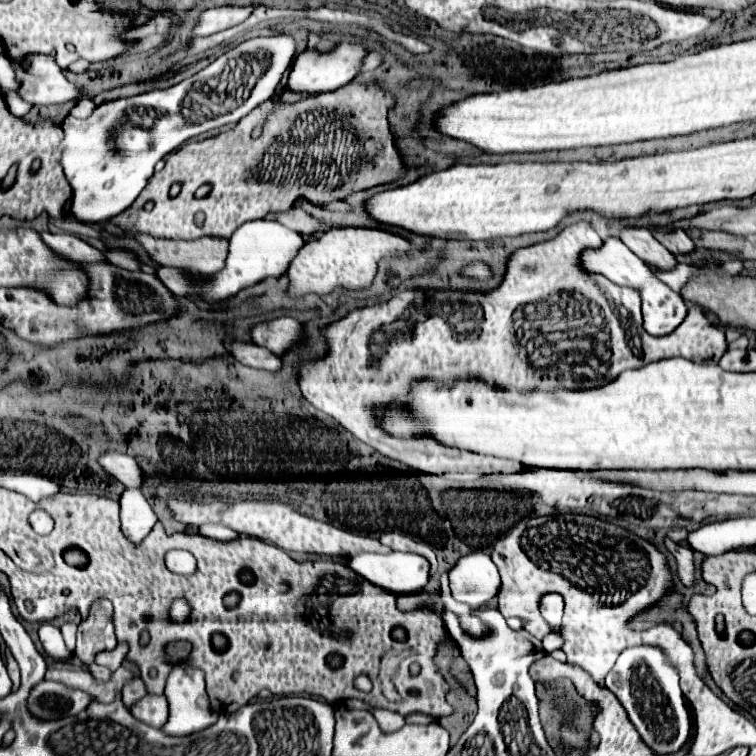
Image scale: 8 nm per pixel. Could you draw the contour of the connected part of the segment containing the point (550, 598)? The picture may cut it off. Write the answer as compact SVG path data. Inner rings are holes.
M548 593L540 599L540 613L546 619L546 623L554 629L560 627L560 619L562 619L562 609L564 609L564 601L560 594Z

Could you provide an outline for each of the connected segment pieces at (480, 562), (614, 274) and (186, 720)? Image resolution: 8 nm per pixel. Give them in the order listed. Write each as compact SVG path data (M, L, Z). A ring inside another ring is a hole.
M482 551L462 557L448 575L452 597L470 609L484 607L500 589L500 571L492 557Z
M610 237L604 241L602 247L598 249L584 249L580 253L580 267L584 273L588 275L604 275L606 279L610 279L612 283L620 285L620 287L636 287L642 295L642 315L644 315L644 329L656 337L668 335L672 329L676 329L684 315L686 315L686 303L684 299L672 291L668 285L664 285L662 281L658 281L654 277L654 273L648 269L648 265L636 257L628 247L624 247L624 243L616 237Z
M176 665L168 677L164 695L170 705L170 715L168 715L168 721L164 723L162 731L170 737L186 737L186 735L204 731L206 727L214 725L218 721L218 715L212 715L212 711L210 711L210 701L204 691L204 673L200 669L188 669L188 667Z

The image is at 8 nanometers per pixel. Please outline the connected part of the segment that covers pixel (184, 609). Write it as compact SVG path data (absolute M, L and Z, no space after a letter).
M178 601L178 603L174 603L172 605L172 609L170 609L170 619L172 621L184 621L184 619L188 619L188 605L184 603L184 601Z

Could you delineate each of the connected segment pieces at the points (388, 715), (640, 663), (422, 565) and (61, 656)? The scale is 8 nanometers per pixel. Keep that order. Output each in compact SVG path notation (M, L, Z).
M370 709L370 713L376 717L376 721L384 733L394 733L400 727L404 727L404 717L398 713L384 711L384 709Z
M636 645L620 653L614 669L606 675L606 687L618 697L640 737L658 755L678 751L690 735L690 707L684 699L678 675L658 647Z
M358 553L346 565L372 585L396 595L422 591L428 583L428 561L414 553Z
M42 623L38 635L40 635L40 641L42 641L44 651L46 651L50 657L54 657L54 659L58 659L58 661L68 661L68 659L70 659L72 651L68 651L68 647L64 645L62 633L60 633L60 629L58 629L56 625L52 625L52 623Z

